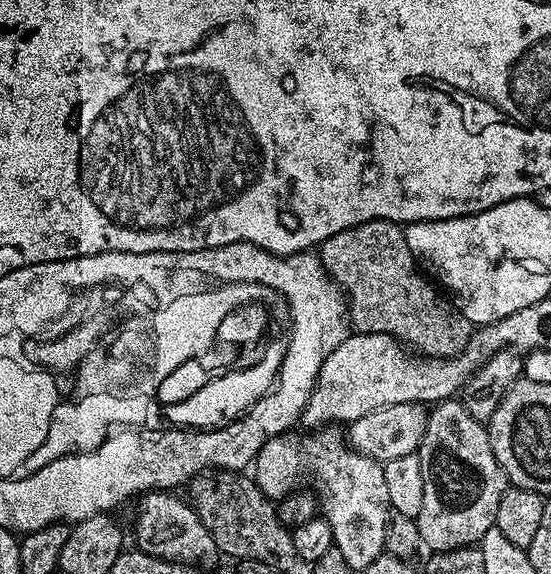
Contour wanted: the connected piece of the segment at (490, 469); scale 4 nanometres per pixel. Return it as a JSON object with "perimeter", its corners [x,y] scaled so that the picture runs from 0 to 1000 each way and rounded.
{"perimeter":[[[835,697],[797,700],[775,720],[773,751],[755,786],[770,829],[770,878],[762,878],[759,918],[766,951],[780,962],[826,958],[873,946],[878,927],[897,916],[907,864],[922,852],[918,824],[889,779],[889,751],[842,711]]]}

